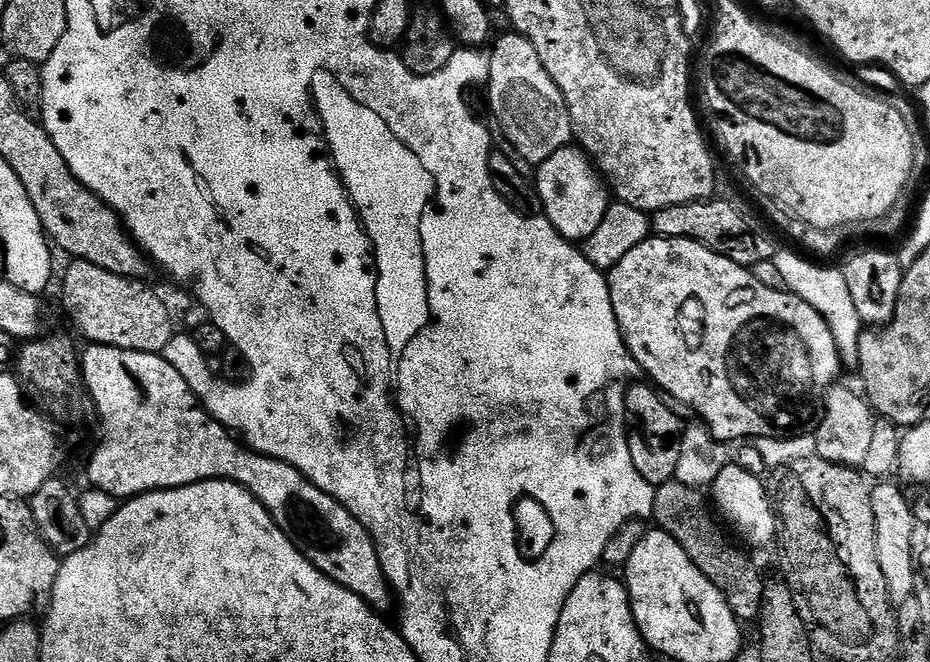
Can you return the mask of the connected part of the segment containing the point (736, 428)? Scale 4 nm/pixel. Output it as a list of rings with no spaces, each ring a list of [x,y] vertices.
[[[653,235],[642,241],[622,262],[615,264],[607,273],[608,277],[608,303],[614,310],[614,318],[618,318],[620,333],[624,339],[624,345],[631,354],[635,367],[645,372],[647,379],[660,392],[669,392],[687,406],[693,407],[697,417],[712,431],[715,440],[725,442],[747,441],[749,438],[769,436],[771,439],[802,436],[815,433],[818,427],[818,413],[824,403],[824,397],[837,383],[842,369],[840,351],[836,345],[834,334],[828,323],[810,306],[810,302],[802,302],[792,292],[787,290],[779,292],[770,290],[770,286],[762,286],[758,278],[754,278],[751,270],[738,266],[738,262],[730,262],[722,254],[694,242],[690,238],[666,238]]]

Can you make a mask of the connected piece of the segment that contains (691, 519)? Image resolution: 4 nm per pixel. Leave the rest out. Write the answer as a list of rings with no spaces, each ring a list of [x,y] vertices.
[[[673,478],[673,479],[669,480],[667,484],[659,485],[659,487],[656,488],[656,498],[655,498],[655,500],[654,500],[654,510],[652,511],[651,519],[652,519],[653,521],[656,520],[655,527],[656,527],[657,529],[659,529],[659,531],[665,532],[666,534],[670,534],[670,538],[671,538],[674,542],[678,542],[678,546],[679,546],[682,550],[686,550],[686,554],[688,555],[688,562],[689,562],[689,564],[693,564],[693,565],[695,566],[695,568],[697,568],[697,571],[701,571],[701,572],[705,575],[705,577],[708,579],[708,581],[711,582],[712,586],[713,586],[714,588],[717,588],[717,589],[720,591],[720,594],[726,598],[726,602],[728,603],[728,611],[735,614],[737,621],[744,622],[744,620],[752,620],[752,619],[755,618],[755,616],[756,616],[756,618],[755,618],[755,620],[756,620],[757,617],[759,617],[759,616],[761,615],[762,609],[765,607],[765,603],[766,603],[765,598],[764,598],[764,583],[765,583],[765,581],[762,579],[762,577],[760,578],[760,572],[759,572],[759,570],[756,569],[755,566],[752,565],[750,561],[748,561],[748,556],[747,556],[747,554],[743,552],[743,550],[745,551],[745,549],[744,549],[743,547],[740,547],[741,549],[740,549],[740,548],[735,548],[735,546],[732,545],[731,542],[728,541],[726,537],[724,537],[724,532],[723,532],[723,530],[720,529],[718,525],[716,525],[717,517],[714,515],[713,509],[710,507],[710,504],[709,504],[709,508],[710,508],[710,509],[708,509],[708,504],[707,504],[706,501],[704,501],[704,495],[705,495],[705,493],[704,493],[703,491],[701,491],[701,489],[699,489],[699,488],[691,488],[690,486],[686,486],[685,484],[680,484],[679,482],[677,482],[677,480],[676,480],[675,478]]]

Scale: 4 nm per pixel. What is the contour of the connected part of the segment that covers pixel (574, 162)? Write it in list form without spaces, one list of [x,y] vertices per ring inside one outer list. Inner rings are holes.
[[[569,146],[550,154],[546,162],[535,169],[534,183],[542,198],[543,219],[550,221],[554,230],[573,242],[583,242],[602,226],[610,203],[610,192],[599,171],[583,148]]]

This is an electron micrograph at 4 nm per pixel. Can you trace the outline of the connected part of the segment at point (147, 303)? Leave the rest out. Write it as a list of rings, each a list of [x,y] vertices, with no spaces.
[[[73,259],[72,263],[66,270],[62,278],[62,304],[68,312],[71,320],[74,322],[77,330],[86,338],[85,341],[100,345],[112,345],[115,348],[134,350],[135,352],[154,353],[159,355],[163,353],[166,344],[175,336],[176,327],[172,320],[172,314],[165,302],[158,296],[157,292],[152,290],[143,279],[137,277],[129,277],[116,275],[112,271],[103,270],[102,267],[94,265],[94,263],[86,262],[85,260]]]

